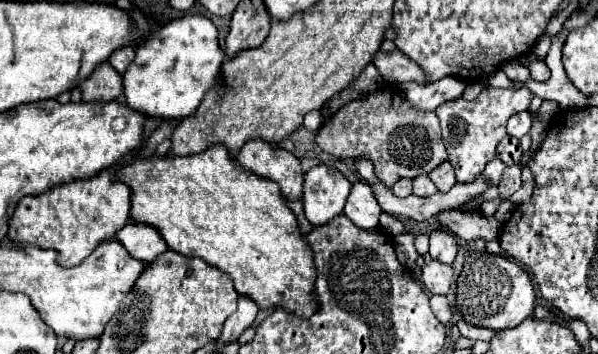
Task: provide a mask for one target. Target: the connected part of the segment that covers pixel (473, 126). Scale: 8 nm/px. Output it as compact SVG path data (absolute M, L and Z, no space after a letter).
M485 86L483 92L471 102L457 98L447 104L441 104L435 110L441 122L441 132L443 132L443 142L449 154L449 162L455 168L455 176L459 184L473 182L479 176L479 172L483 172L487 162L495 158L495 148L499 140L507 134L505 132L507 120L513 114L527 110L529 102L531 102L531 92L525 88L505 90L505 88Z

